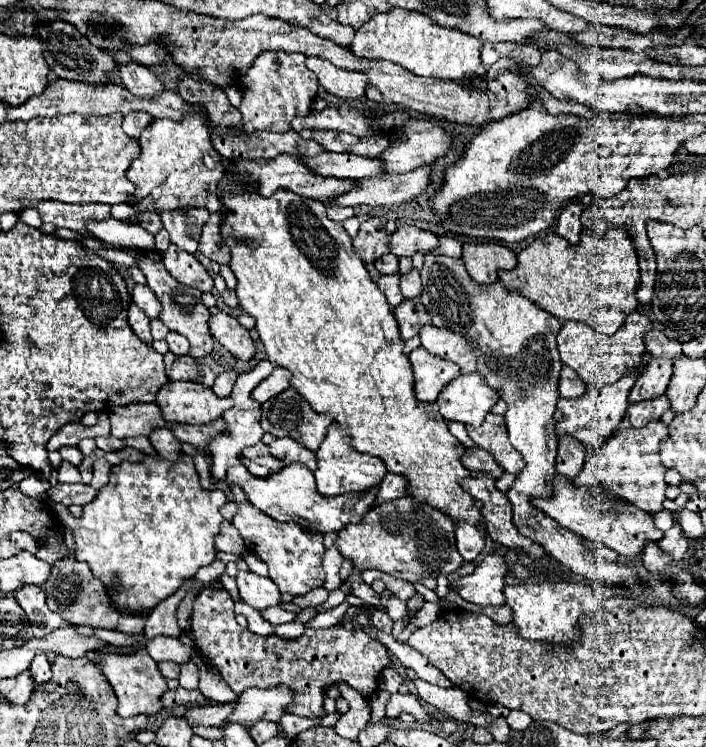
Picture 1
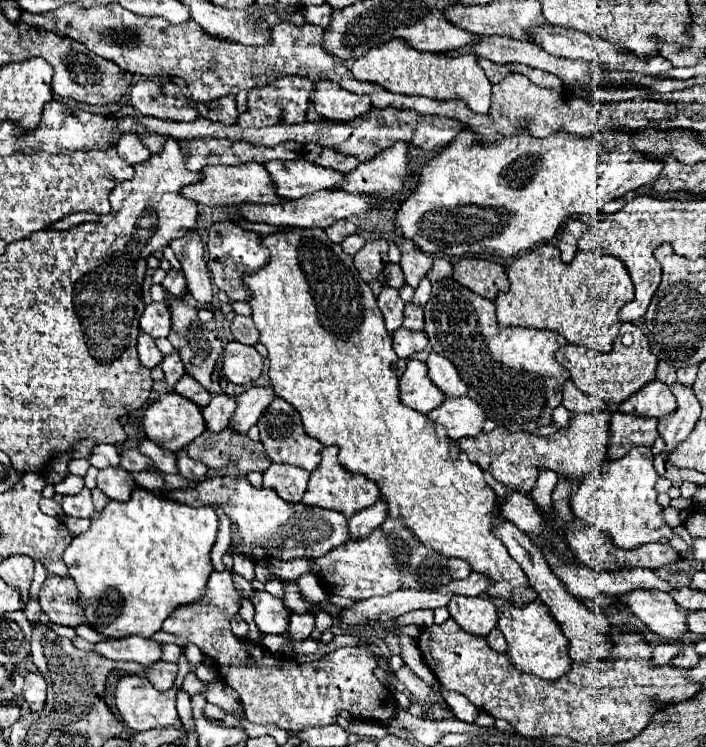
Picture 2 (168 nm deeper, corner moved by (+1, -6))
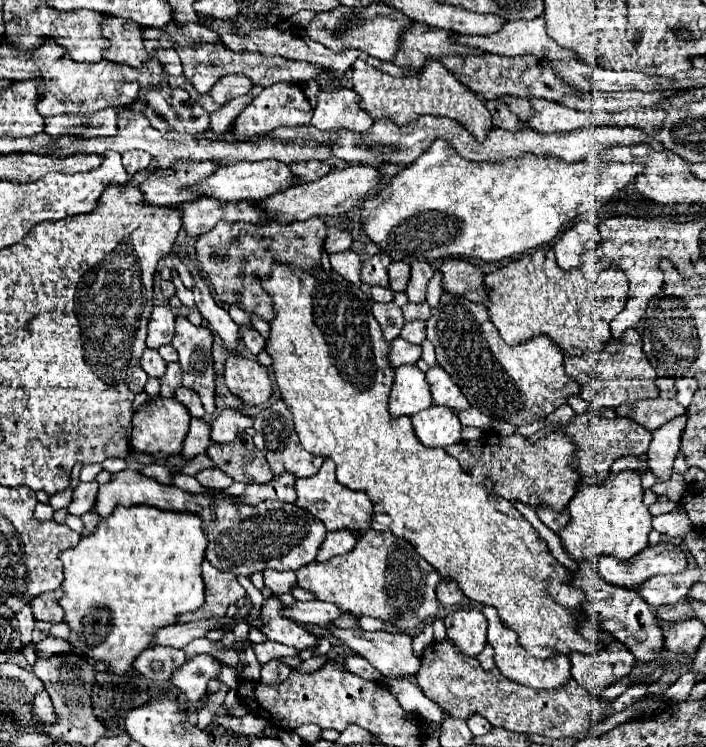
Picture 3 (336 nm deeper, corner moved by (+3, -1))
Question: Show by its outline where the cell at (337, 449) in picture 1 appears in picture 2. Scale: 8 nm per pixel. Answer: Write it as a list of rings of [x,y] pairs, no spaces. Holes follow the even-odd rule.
[[[329,445],[323,449],[321,453],[321,463],[315,471],[311,471],[311,479],[307,485],[307,491],[303,495],[303,503],[305,505],[317,505],[317,507],[325,507],[325,509],[333,509],[343,513],[345,517],[355,515],[359,509],[365,509],[369,505],[373,505],[379,497],[379,487],[375,481],[369,481],[363,475],[355,475],[347,469],[343,469],[343,465],[337,461],[337,453],[339,447],[337,445]]]

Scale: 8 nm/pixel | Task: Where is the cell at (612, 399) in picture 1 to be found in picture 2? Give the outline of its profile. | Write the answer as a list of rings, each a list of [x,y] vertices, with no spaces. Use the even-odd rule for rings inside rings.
[[[607,405],[599,413],[573,413],[569,425],[549,437],[539,437],[531,433],[511,433],[505,427],[495,427],[489,433],[479,433],[475,437],[459,439],[459,447],[469,455],[471,461],[487,469],[505,487],[521,493],[529,493],[537,481],[537,469],[553,469],[559,477],[579,479],[591,471],[601,469],[607,455],[609,441],[609,421],[613,409]]]

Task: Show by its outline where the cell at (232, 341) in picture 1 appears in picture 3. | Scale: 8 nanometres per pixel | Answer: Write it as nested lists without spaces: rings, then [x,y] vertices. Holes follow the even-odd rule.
[[[243,354],[227,356],[225,384],[231,390],[231,394],[253,406],[265,404],[273,394],[267,368]]]

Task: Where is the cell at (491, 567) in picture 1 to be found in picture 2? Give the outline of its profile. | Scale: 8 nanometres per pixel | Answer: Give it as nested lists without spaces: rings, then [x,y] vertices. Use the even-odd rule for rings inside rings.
[[[453,595],[447,609],[451,617],[469,633],[487,635],[497,625],[497,607],[487,597]]]

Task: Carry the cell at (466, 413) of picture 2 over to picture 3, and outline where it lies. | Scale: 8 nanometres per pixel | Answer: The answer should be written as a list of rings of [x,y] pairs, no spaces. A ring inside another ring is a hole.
[[[431,406],[411,416],[415,436],[427,448],[447,448],[461,442],[461,422],[449,408]]]

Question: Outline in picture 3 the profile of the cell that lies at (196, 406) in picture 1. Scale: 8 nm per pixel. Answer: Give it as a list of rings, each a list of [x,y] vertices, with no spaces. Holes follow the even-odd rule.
[[[153,398],[145,408],[137,410],[131,420],[131,436],[129,436],[129,448],[139,454],[149,454],[157,460],[165,460],[169,456],[177,456],[181,450],[181,444],[189,432],[189,412],[185,412],[185,406],[177,402],[175,398]]]

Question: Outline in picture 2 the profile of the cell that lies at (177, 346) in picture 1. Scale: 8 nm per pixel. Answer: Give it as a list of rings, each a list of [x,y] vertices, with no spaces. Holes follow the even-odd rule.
[[[173,351],[171,355],[165,355],[161,361],[161,367],[165,371],[165,381],[167,381],[167,391],[173,391],[175,383],[179,381],[179,377],[185,373],[183,369],[183,361],[179,357],[177,351]]]

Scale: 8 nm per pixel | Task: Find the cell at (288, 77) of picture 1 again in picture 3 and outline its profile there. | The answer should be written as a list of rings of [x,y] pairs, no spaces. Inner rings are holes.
[[[273,84],[265,88],[235,120],[233,132],[237,134],[239,142],[249,142],[255,140],[257,136],[265,136],[275,128],[281,126],[309,126],[309,120],[313,116],[313,106],[305,98],[303,90],[297,84]]]

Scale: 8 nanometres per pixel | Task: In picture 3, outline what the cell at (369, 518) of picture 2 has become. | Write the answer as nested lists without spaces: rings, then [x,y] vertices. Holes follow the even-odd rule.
[[[327,532],[317,556],[315,556],[315,562],[327,562],[329,558],[333,556],[341,556],[341,554],[347,554],[355,548],[357,540],[353,540],[353,536],[349,536],[349,532]]]

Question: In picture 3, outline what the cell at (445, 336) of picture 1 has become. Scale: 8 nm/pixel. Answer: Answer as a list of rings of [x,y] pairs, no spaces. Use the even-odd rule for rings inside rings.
[[[433,366],[427,372],[427,382],[429,382],[435,406],[447,406],[447,408],[455,410],[457,414],[461,414],[463,410],[469,408],[469,402],[465,400],[465,396],[457,388],[457,384],[453,384],[453,380],[445,374],[443,368]]]

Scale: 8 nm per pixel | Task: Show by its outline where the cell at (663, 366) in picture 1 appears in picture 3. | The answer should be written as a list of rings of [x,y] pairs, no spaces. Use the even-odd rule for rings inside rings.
[[[657,398],[657,400],[639,400],[637,404],[631,404],[631,406],[621,404],[621,408],[617,408],[615,412],[617,412],[617,416],[631,418],[645,430],[653,432],[653,430],[661,428],[663,424],[671,422],[673,418],[683,416],[687,410],[677,400]]]

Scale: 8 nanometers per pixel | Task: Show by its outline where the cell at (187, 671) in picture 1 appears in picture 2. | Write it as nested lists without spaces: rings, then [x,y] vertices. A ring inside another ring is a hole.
[[[183,689],[177,693],[177,711],[185,729],[187,729],[187,731],[195,730],[191,709],[191,697],[189,697]]]

